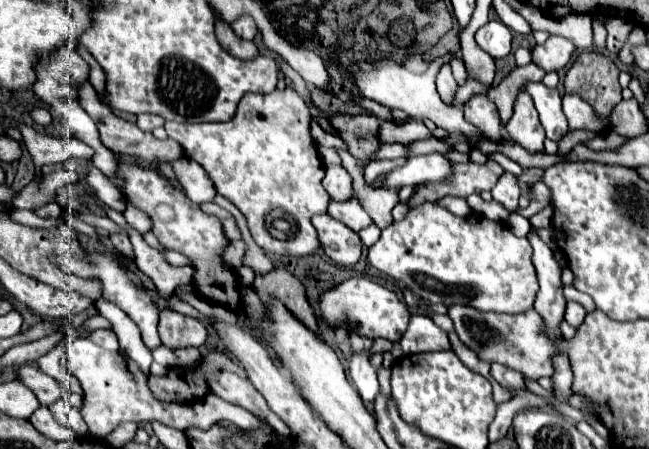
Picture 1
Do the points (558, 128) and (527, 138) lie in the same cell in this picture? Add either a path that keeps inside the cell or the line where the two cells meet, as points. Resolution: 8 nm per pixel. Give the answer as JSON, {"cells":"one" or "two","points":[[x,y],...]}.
{"cells":"two","points":[[522,88],[523,91],[526,91],[530,95],[530,98],[532,98],[537,113],[539,114],[541,125],[544,127],[545,135],[547,137]]}

